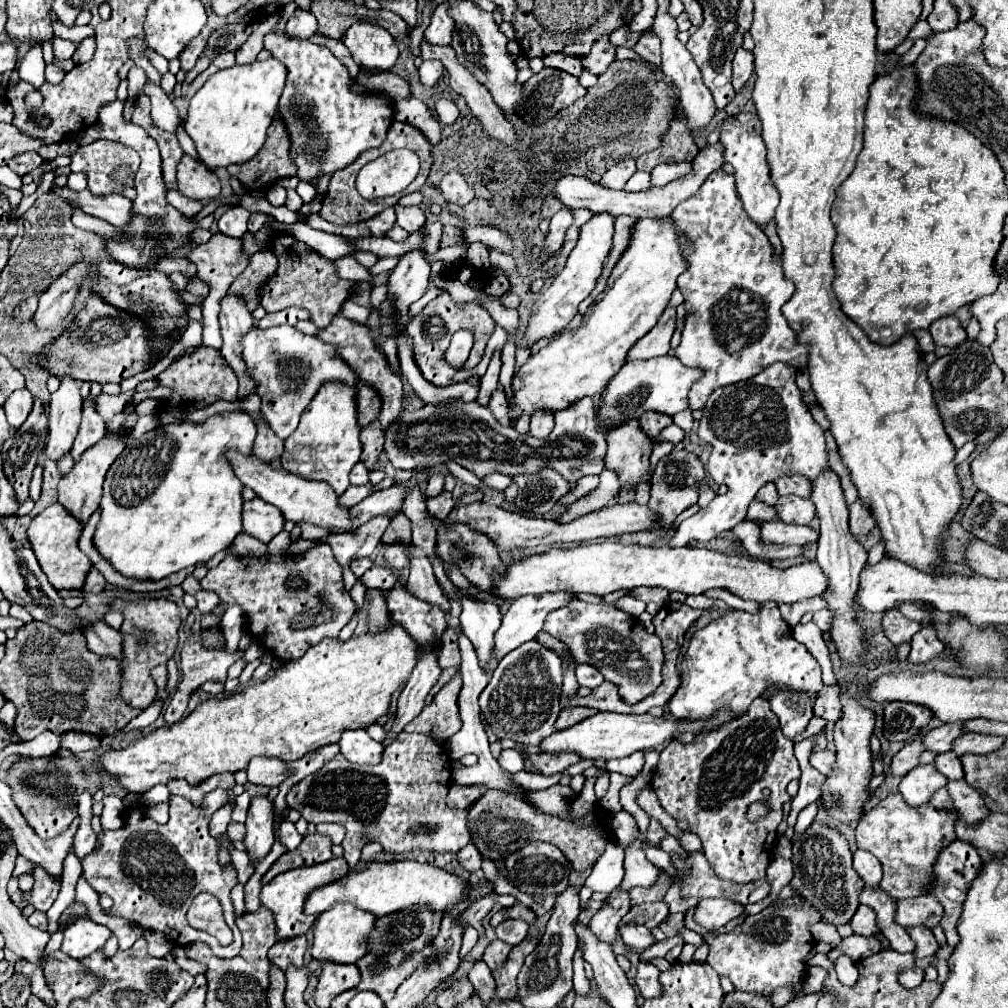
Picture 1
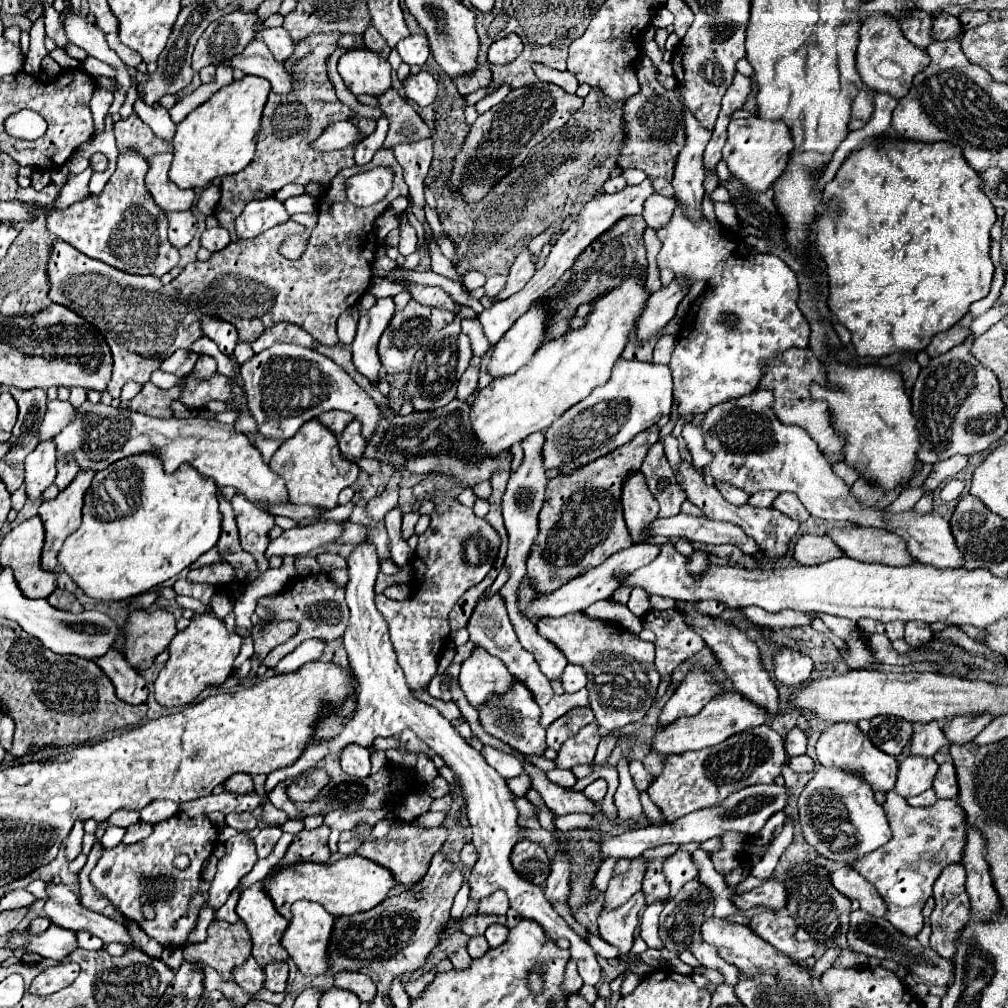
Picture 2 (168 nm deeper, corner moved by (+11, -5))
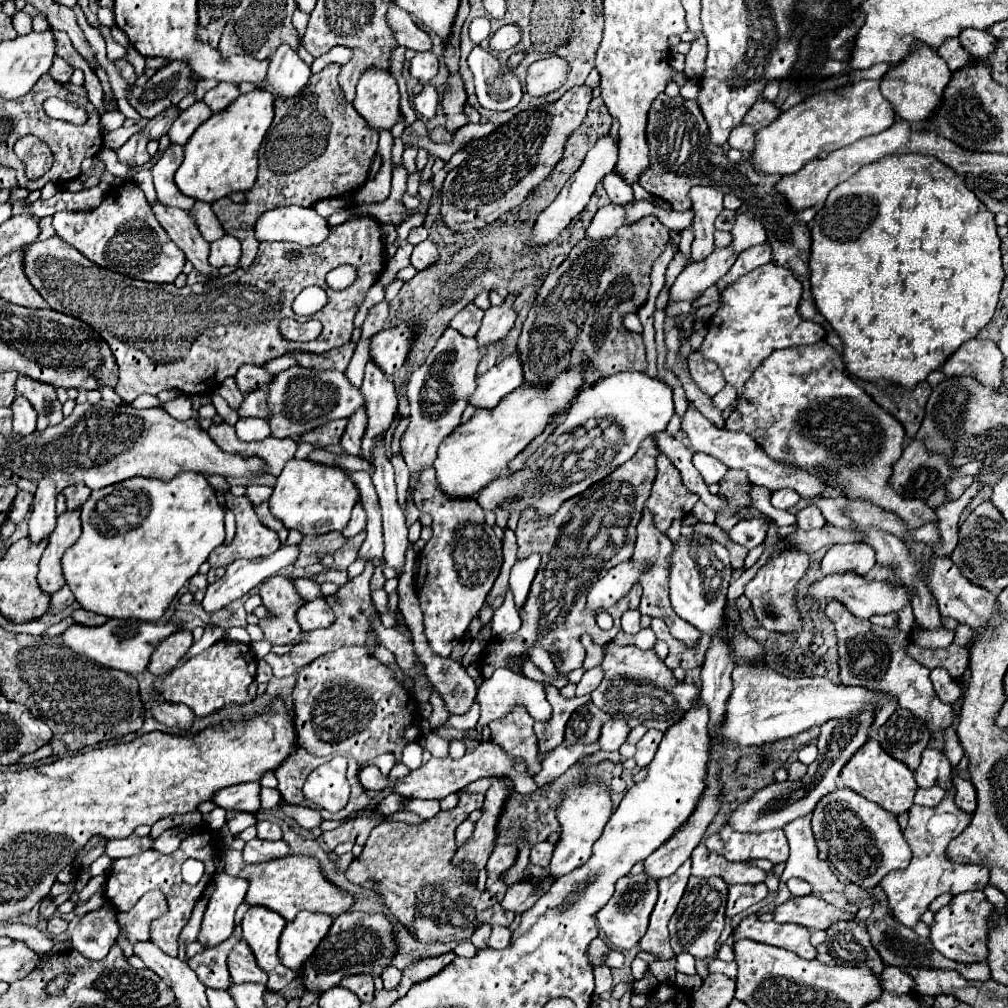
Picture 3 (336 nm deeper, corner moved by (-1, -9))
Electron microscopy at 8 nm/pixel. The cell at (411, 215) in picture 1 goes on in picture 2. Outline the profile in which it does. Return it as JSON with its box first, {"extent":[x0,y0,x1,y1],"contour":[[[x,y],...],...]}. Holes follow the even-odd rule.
{"extent":[399,216,417,256],"contour":[[[403,216],[401,218],[401,240],[399,240],[399,252],[403,254],[403,256],[409,256],[409,254],[413,254],[415,250],[417,250],[417,234],[415,234],[415,230],[409,226],[409,222],[407,222],[407,218]]]}

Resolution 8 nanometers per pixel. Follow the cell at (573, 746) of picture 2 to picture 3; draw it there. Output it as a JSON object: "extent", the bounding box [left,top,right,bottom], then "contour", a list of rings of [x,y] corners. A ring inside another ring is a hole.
{"extent":[599,720,629,752],"contour":[[[609,720],[603,728],[601,728],[601,736],[599,736],[599,746],[603,752],[615,752],[619,750],[619,746],[627,740],[629,728],[625,724],[625,720]]]}

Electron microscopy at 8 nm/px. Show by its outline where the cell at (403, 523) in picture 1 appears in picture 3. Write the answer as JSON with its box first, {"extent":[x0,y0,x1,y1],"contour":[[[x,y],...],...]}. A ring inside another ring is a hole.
{"extent":[295,532,347,566],"contour":[[[327,532],[323,536],[305,536],[299,544],[301,554],[295,562],[295,566],[309,566],[317,564],[323,556],[337,552],[347,544],[347,538],[341,532]]]}

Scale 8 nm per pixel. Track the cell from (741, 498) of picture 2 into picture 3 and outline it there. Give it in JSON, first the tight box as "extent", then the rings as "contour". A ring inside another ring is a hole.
{"extent":[693,452,727,484],"contour":[[[697,452],[693,456],[693,464],[701,472],[701,476],[705,478],[707,484],[721,482],[723,476],[727,474],[727,466],[721,460],[717,460],[717,458],[709,456],[709,454],[703,454],[703,452]]]}

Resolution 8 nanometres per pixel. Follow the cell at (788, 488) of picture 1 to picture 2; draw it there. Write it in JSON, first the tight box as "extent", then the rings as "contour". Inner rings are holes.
{"extent":[773,494,809,522],"contour":[[[779,494],[777,500],[773,502],[773,508],[783,512],[785,516],[797,520],[797,522],[805,522],[809,518],[809,512],[803,508],[803,504],[799,502],[799,498],[795,494]]]}

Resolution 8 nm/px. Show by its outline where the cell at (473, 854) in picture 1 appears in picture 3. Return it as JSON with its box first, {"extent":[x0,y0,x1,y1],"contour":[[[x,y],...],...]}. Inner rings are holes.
{"extent":[487,846,517,876],"contour":[[[495,846],[489,856],[489,862],[487,862],[487,872],[499,876],[515,862],[515,856],[517,856],[515,846]]]}

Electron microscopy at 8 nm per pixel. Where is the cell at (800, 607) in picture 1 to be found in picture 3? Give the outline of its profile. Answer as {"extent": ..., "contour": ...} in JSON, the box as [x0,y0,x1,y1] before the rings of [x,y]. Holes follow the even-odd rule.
{"extent":[907,644,969,678],"contour":[[[909,644],[907,646],[907,654],[917,660],[919,664],[927,666],[929,670],[931,668],[947,668],[951,678],[961,678],[965,668],[969,666],[969,650],[967,648],[961,648],[957,644],[949,644],[947,648],[941,648],[941,650],[925,650],[925,648],[919,648],[915,644]]]}

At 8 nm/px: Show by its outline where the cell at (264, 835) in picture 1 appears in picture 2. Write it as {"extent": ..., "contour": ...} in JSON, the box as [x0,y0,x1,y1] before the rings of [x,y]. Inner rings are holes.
{"extent":[205,832,257,910],"contour":[[[245,832],[233,836],[225,844],[225,848],[227,848],[227,852],[217,864],[217,874],[211,882],[209,898],[205,904],[207,908],[213,908],[213,910],[219,910],[225,904],[229,894],[237,888],[239,880],[245,874],[249,874],[257,862],[255,848],[251,848],[251,840],[247,838]]]}

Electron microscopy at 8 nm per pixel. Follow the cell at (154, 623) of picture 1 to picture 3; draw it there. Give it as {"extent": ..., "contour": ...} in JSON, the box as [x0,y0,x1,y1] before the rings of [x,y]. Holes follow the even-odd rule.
{"extent":[147,628,193,676],"contour":[[[181,628],[181,630],[173,632],[167,640],[161,640],[157,644],[155,652],[151,654],[151,662],[149,662],[147,670],[155,676],[171,672],[177,666],[179,658],[189,650],[191,644],[193,644],[193,636],[189,630]]]}

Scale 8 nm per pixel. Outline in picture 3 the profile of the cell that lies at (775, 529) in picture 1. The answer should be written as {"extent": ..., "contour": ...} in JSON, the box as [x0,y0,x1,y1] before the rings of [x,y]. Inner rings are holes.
{"extent":[821,544,875,574],"contour":[[[835,544],[821,560],[823,574],[859,572],[867,574],[875,566],[875,550],[867,544]]]}

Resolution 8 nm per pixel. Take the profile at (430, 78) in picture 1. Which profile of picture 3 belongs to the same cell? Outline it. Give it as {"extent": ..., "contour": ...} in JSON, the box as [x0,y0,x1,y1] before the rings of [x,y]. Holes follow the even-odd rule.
{"extent":[413,84,441,118],"contour":[[[425,84],[423,90],[421,90],[421,92],[415,96],[415,100],[413,100],[415,110],[417,110],[423,118],[433,118],[433,116],[437,114],[439,104],[441,104],[441,96],[439,96],[437,88],[431,86],[431,84]]]}

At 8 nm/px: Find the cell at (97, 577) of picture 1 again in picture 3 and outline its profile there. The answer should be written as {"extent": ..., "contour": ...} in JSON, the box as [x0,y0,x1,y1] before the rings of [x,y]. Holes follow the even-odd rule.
{"extent":[49,584,75,612],"contour":[[[65,584],[61,590],[51,594],[51,608],[49,608],[49,612],[61,612],[63,608],[67,608],[71,604],[75,604],[75,596],[73,596],[73,592]]]}

